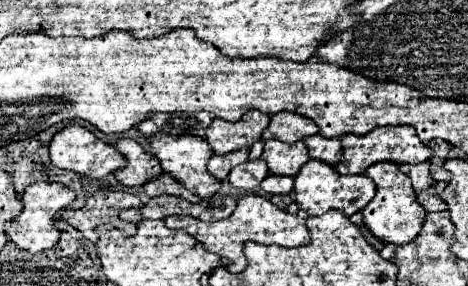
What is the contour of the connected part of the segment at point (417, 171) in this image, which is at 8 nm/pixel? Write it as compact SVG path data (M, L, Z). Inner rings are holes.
M426 160L426 162L420 162L418 166L406 166L406 164L402 164L402 166L398 166L404 174L408 174L410 176L410 180L412 180L412 186L414 186L414 190L416 192L420 192L420 190L426 190L428 186L432 186L434 184L434 180L432 180L432 176L430 176L430 162Z

